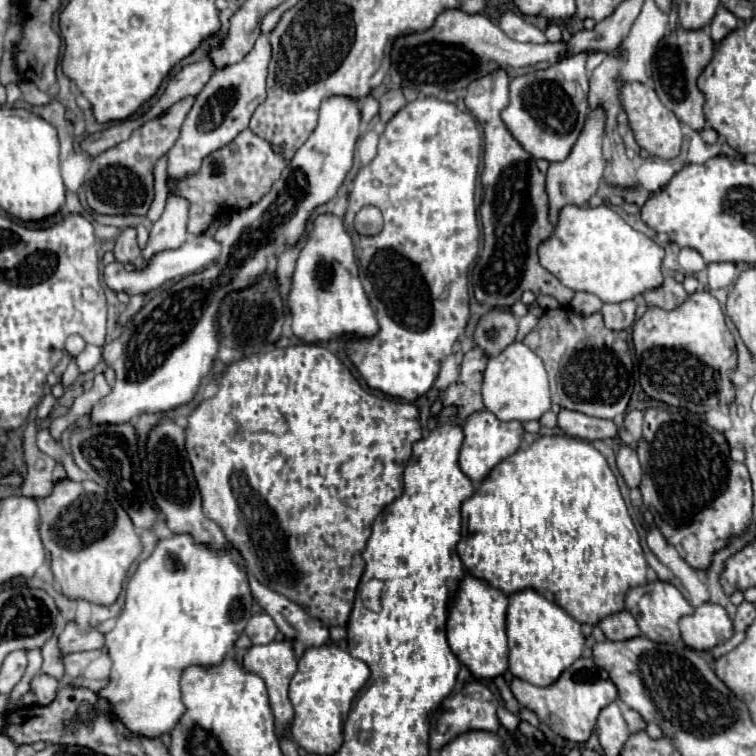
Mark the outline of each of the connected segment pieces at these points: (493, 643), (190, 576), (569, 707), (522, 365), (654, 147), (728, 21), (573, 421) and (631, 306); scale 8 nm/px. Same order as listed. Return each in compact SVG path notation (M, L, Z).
M465 576L459 584L459 590L451 602L449 620L447 620L447 640L453 654L463 662L469 672L479 680L493 680L507 672L507 630L505 630L505 616L507 616L507 596L489 586L483 580L473 576Z
M173 534L171 538L159 540L153 554L145 558L129 578L125 592L123 612L119 614L115 628L105 636L107 654L113 662L109 684L97 694L109 702L113 712L117 712L117 720L121 720L129 732L159 738L171 734L185 714L179 688L183 670L189 666L217 666L233 652L235 642L251 618L253 596L247 584L247 574L237 564L237 552L233 548L215 552L207 546L195 544L187 534Z
M579 658L577 662L573 662L561 674L561 678L547 688L539 688L525 680L515 678L511 684L511 692L515 694L515 698L521 706L533 710L537 714L537 718L541 722L545 722L555 734L559 734L561 738L571 740L571 742L585 742L595 728L599 712L607 704L619 700L617 686L611 682L611 678L605 670L595 666L595 662L591 658Z
M523 342L509 344L499 356L491 358L487 364L483 382L483 402L485 408L491 410L503 422L539 420L547 410L551 410L549 382L541 358Z
M631 82L631 84L621 88L621 104L623 104L623 108L629 116L635 140L643 150L647 150L651 156L657 156L657 158L675 158L675 156L679 156L681 142L683 142L681 124L679 124L677 116L661 104L661 100L657 98L653 88L649 88L647 84Z
M719 6L713 22L711 22L711 36L713 36L713 42L719 44L729 32L733 32L737 28L737 18L727 12L723 6Z
M573 410L559 412L559 428L569 436L577 436L577 438L589 440L589 442L607 440L607 438L617 436L617 426L611 420L591 418L587 414L573 412Z
M627 300L627 302L619 302L619 304L603 304L603 320L605 326L613 332L621 332L633 326L635 320L635 302Z

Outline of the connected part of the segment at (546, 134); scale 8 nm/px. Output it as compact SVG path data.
M575 54L547 70L529 72L525 76L517 76L511 80L509 86L511 102L501 116L507 128L511 130L511 134L517 138L517 142L533 158L561 162L569 156L577 136L581 134L585 116L589 112L589 104L587 104L589 78L585 72L585 62L587 62L587 54Z

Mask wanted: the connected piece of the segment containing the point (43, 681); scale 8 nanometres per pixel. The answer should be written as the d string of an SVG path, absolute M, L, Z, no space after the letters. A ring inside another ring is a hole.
M39 674L33 678L31 682L31 690L37 694L37 702L39 706L47 706L55 700L55 694L57 694L57 686L59 682L51 676L45 676L45 674Z

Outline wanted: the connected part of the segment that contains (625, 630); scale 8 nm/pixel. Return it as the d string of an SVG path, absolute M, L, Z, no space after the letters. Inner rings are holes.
M627 610L603 618L599 622L599 628L605 632L605 636L609 640L629 640L629 638L641 634L635 618Z

